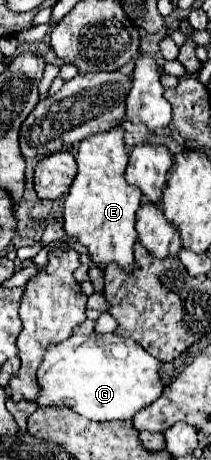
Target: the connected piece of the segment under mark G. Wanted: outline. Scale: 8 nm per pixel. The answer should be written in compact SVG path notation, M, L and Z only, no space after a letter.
M116 333L108 335L70 335L66 341L58 345L50 345L44 353L44 359L36 371L36 379L40 385L40 395L36 399L38 407L68 407L92 421L128 421L142 407L154 403L162 393L162 381L158 375L160 363L136 345L130 339L124 339Z

